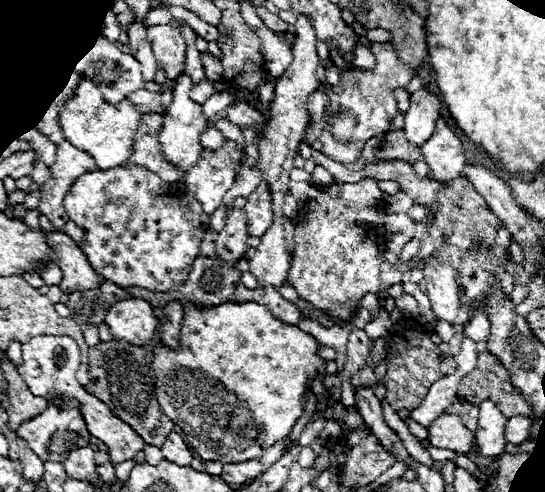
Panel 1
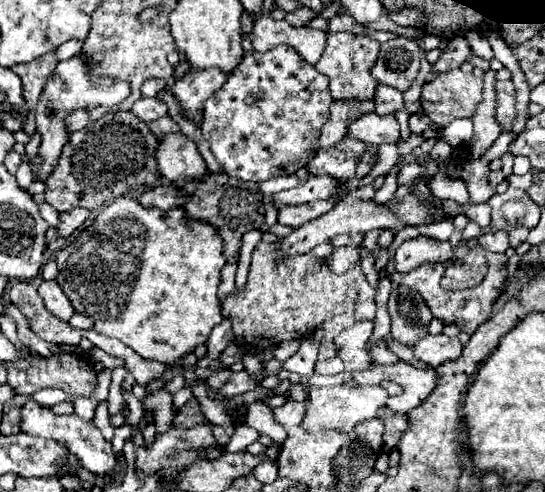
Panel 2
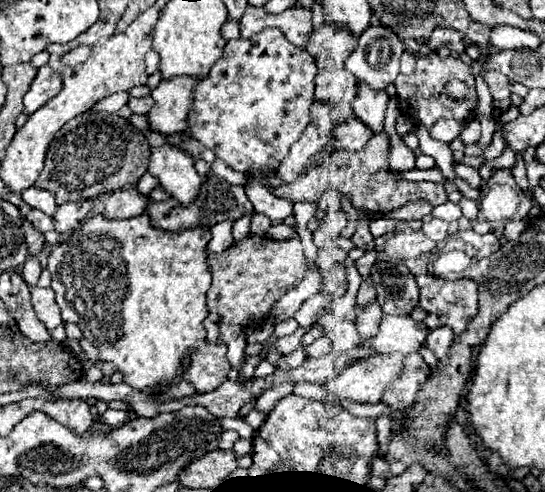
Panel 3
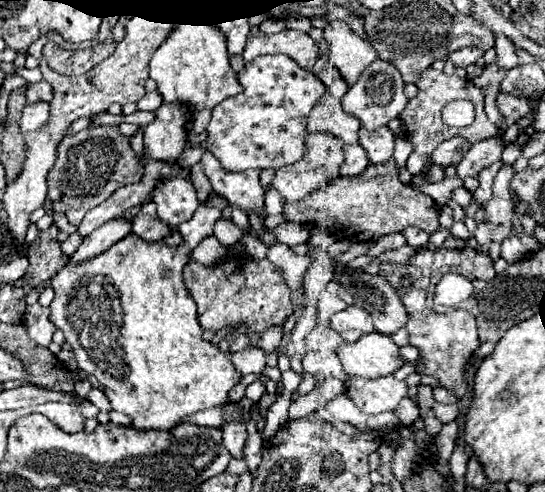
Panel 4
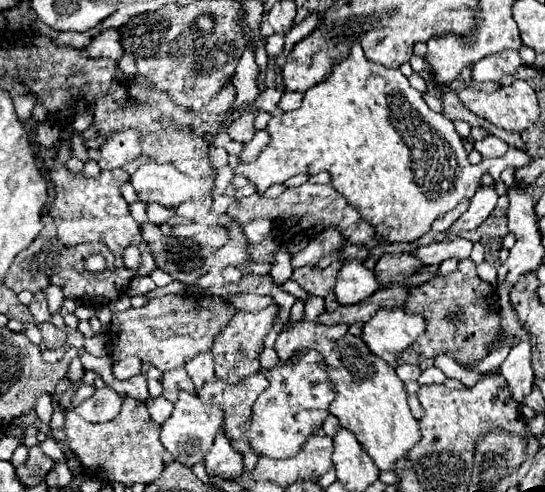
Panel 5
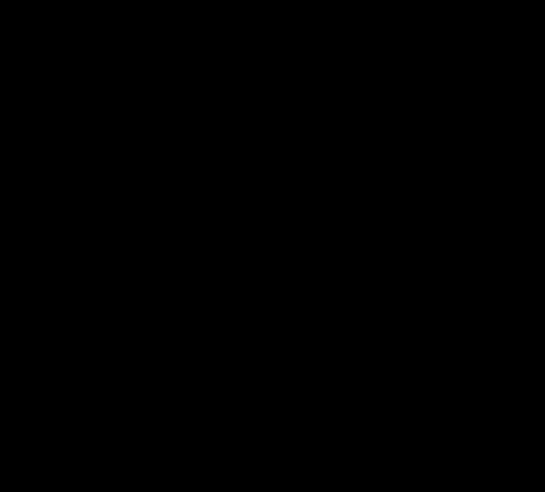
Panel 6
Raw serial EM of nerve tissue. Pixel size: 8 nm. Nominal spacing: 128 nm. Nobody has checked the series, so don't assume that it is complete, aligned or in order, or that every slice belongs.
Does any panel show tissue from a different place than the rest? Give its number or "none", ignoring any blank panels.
none

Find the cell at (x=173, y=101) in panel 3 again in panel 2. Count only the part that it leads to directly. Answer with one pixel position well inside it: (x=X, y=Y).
(x=191, y=93)

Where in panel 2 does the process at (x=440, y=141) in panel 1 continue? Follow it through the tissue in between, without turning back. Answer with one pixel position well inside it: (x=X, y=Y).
(x=416, y=384)

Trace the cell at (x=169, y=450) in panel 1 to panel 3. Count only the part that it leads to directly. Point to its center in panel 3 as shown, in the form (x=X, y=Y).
(x=69, y=217)

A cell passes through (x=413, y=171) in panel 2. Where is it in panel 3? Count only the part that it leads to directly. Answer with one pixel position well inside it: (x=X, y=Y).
(x=417, y=175)

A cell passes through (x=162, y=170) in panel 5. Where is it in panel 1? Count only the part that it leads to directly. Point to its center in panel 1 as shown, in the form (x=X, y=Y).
(x=420, y=120)

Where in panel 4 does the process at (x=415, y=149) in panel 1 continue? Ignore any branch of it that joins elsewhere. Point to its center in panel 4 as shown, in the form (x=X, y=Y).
(x=371, y=291)

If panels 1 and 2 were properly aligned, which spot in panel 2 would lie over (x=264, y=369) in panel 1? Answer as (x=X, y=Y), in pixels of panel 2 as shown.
(x=168, y=286)

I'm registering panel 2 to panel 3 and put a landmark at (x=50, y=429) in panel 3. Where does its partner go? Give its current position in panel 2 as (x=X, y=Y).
(x=70, y=429)

